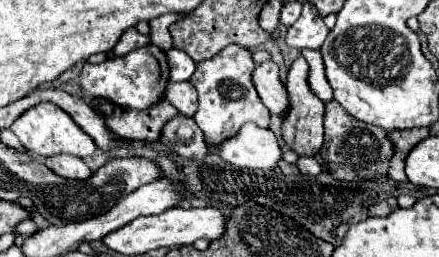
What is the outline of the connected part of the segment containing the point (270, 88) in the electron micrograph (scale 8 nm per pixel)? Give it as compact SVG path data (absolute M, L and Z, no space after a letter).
M267 60L257 64L251 76L251 82L263 100L263 104L271 110L271 114L283 116L287 110L287 90L279 80L279 68L275 62Z

